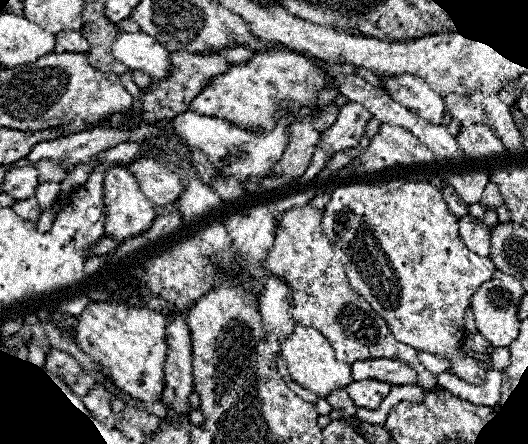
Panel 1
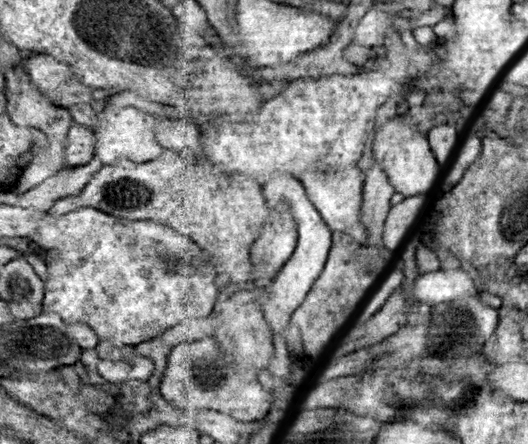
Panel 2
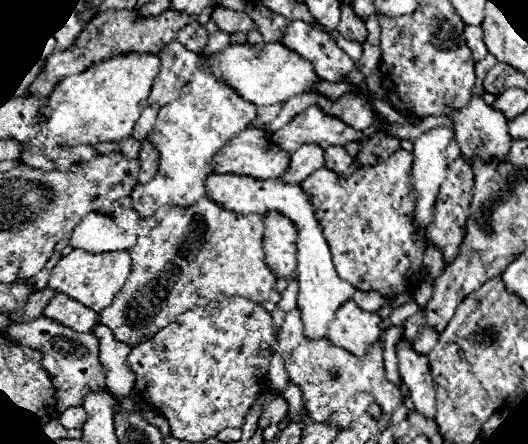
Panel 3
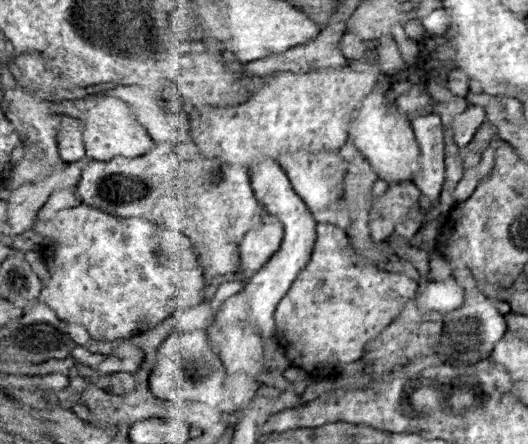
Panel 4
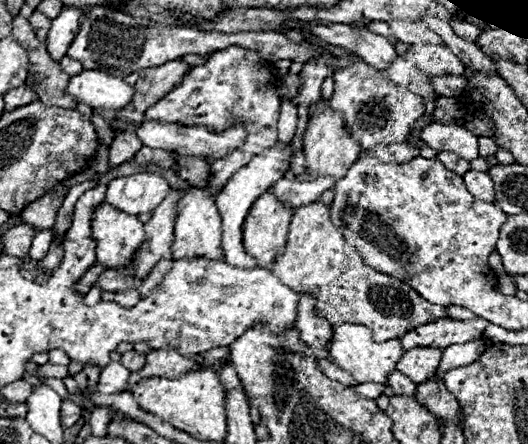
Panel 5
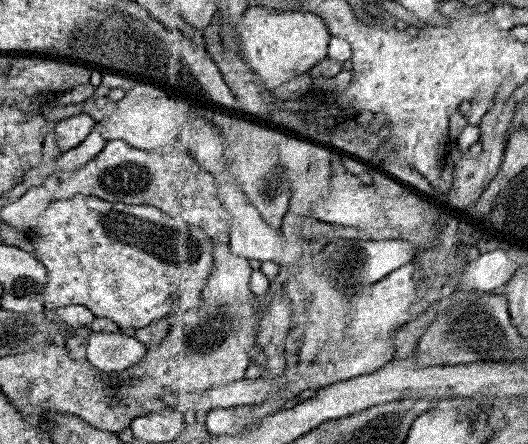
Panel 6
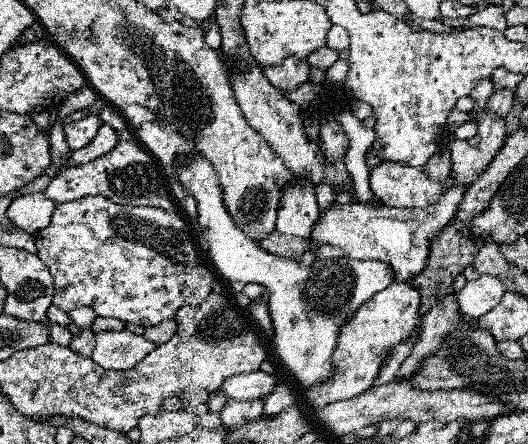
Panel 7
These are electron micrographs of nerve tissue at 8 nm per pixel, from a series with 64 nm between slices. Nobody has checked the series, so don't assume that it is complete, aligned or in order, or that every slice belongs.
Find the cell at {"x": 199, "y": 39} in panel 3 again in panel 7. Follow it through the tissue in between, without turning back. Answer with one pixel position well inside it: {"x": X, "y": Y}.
{"x": 325, "y": 58}

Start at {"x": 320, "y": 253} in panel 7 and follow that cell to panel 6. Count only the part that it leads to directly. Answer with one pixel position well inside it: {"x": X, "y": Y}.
{"x": 351, "y": 233}

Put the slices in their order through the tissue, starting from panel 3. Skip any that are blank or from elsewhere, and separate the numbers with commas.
3, 4, 2, 5, 1, 6, 7

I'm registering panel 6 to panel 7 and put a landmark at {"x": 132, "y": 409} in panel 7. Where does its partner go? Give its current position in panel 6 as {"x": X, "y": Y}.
{"x": 124, "y": 410}

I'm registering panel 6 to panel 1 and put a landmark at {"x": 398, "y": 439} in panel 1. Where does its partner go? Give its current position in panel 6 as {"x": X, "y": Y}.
{"x": 23, "y": 112}

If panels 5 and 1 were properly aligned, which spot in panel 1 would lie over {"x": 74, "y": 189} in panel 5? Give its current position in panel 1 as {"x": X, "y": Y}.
{"x": 96, "y": 149}

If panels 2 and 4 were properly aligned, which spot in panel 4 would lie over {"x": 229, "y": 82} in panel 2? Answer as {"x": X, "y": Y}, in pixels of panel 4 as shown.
{"x": 221, "y": 76}

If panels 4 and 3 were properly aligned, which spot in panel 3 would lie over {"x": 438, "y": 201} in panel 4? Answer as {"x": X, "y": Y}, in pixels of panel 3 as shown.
{"x": 364, "y": 78}

